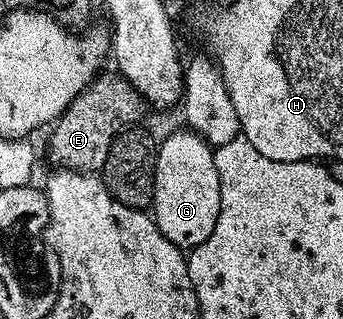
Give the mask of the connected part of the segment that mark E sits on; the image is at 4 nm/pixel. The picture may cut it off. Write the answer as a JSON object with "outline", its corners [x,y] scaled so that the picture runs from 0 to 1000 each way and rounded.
{"outline":[[[289,226],[265,254],[262,270],[233,298],[222,298],[222,310],[210,310],[204,332],[184,348],[166,379],[155,382],[152,401],[143,408],[143,414],[149,411],[146,492],[160,505],[169,530],[207,530],[213,542],[283,545],[315,498],[315,473],[332,445],[335,414],[353,408],[362,386],[388,382],[379,376],[388,373],[391,354],[429,351],[426,320],[402,295],[397,273],[385,273],[385,260],[373,260],[341,226],[309,226]]]}

